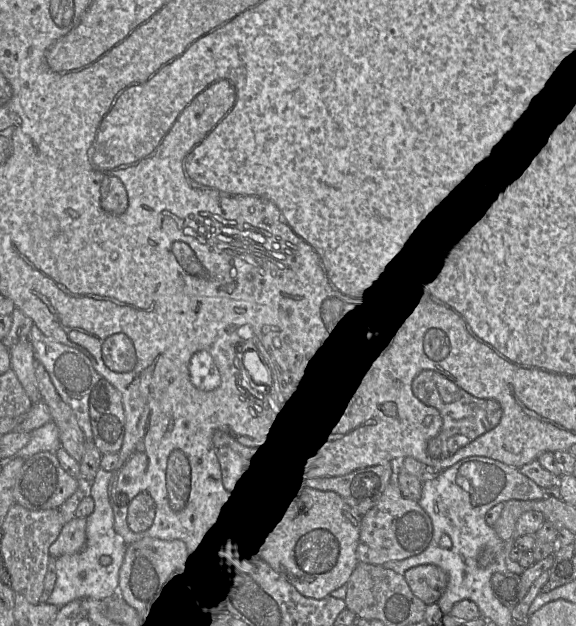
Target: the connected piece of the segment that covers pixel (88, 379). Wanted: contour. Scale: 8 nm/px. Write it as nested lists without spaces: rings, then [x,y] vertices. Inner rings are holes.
[[[33,324],[30,331],[30,341],[34,350],[34,357],[42,364],[50,379],[63,400],[73,411],[77,423],[82,430],[85,440],[92,440],[92,430],[89,417],[89,397],[92,389],[101,380],[93,368],[89,358],[79,350],[59,343],[45,336],[40,329]]]

